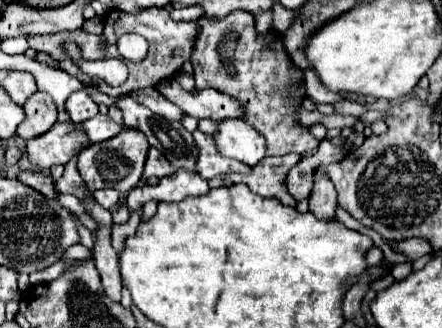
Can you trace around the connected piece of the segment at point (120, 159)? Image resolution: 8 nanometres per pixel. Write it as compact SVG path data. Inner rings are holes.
M124 129L116 137L100 143L88 145L80 157L78 157L78 171L82 179L86 179L86 185L110 185L112 189L118 191L130 191L132 187L138 185L148 153L148 141L146 135L136 131L136 129Z

